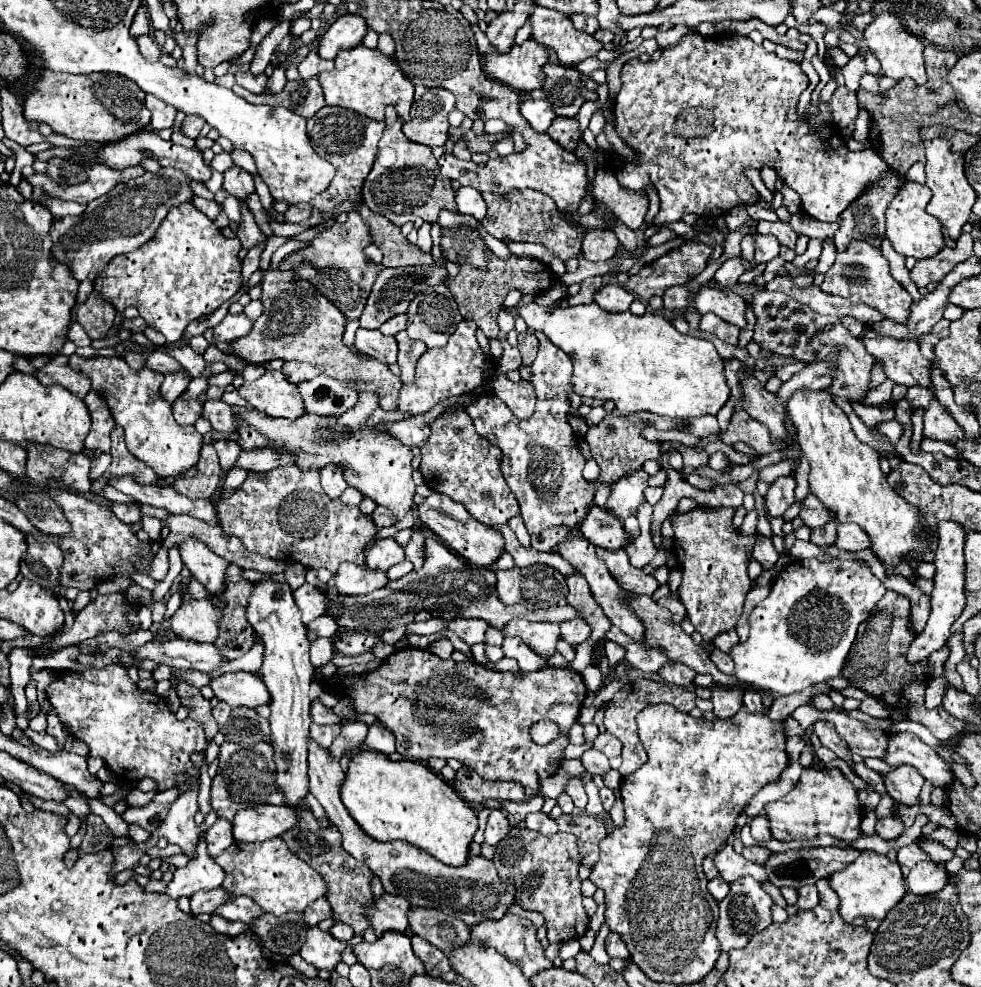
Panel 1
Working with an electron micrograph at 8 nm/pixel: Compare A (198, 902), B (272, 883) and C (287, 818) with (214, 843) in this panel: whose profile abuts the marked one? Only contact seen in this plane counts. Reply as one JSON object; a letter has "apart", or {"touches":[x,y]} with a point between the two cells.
{"A":"apart","B":{"touches":[223,850]},"C":{"touches":[231,832]}}

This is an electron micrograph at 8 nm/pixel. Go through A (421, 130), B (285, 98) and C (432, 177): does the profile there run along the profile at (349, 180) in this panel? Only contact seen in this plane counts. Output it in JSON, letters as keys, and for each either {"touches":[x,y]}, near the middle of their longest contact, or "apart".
{"A":"apart","B":{"touches":[316,112]},"C":{"touches":[373,161]}}

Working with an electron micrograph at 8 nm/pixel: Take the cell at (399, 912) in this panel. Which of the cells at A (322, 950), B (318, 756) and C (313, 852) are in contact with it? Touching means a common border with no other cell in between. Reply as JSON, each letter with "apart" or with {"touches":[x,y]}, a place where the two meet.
{"A":"apart","B":{"touches":[399,896]},"C":{"touches":[365,911]}}

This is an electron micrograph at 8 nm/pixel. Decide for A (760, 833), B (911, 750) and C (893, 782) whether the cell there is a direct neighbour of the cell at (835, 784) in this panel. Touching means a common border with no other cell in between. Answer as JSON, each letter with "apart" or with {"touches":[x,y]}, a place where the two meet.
{"A":{"touches":[768,824]},"B":"apart","C":"apart"}

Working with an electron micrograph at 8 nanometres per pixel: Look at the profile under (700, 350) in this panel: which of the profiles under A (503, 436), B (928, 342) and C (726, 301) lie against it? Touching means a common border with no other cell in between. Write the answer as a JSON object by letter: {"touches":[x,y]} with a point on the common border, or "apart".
{"A":{"touches":[564,351]},"B":"apart","C":"apart"}

